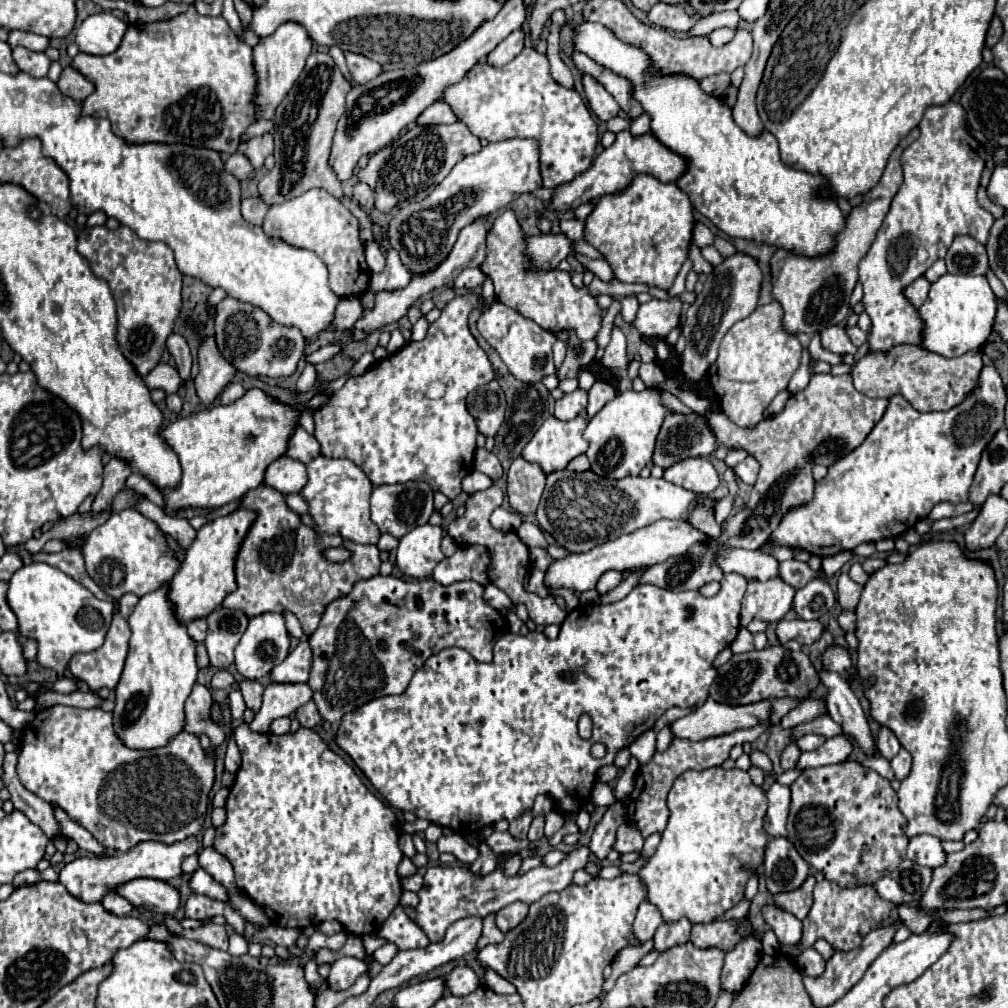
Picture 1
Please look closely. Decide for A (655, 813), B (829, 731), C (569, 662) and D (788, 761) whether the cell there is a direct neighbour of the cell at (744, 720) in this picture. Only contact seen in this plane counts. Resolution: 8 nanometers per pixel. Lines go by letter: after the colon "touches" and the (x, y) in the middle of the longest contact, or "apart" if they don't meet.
A: touches (730, 732)
B: apart
C: touches (701, 705)
D: apart

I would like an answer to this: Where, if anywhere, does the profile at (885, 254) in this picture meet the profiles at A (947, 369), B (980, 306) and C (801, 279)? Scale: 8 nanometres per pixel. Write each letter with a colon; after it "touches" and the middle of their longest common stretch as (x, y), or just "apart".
A: touches (895, 347)
B: touches (924, 326)
C: touches (889, 205)

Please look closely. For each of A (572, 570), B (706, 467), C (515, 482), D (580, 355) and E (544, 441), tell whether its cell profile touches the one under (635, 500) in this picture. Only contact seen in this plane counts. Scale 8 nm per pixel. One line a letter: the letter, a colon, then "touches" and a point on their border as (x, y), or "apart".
A: touches (627, 533)
B: touches (681, 487)
C: touches (540, 495)
D: apart
E: touches (555, 471)

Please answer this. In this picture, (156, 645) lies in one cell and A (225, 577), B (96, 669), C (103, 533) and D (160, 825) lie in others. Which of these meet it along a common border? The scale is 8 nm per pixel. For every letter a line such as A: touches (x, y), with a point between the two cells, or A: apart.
A: touches (172, 607)
B: touches (126, 654)
C: touches (154, 590)
D: touches (138, 749)

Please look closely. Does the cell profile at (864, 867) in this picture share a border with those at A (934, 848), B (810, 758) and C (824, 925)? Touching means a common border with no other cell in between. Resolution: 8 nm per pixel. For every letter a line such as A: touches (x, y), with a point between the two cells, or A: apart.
A: touches (906, 848)
B: touches (823, 765)
C: touches (846, 887)

